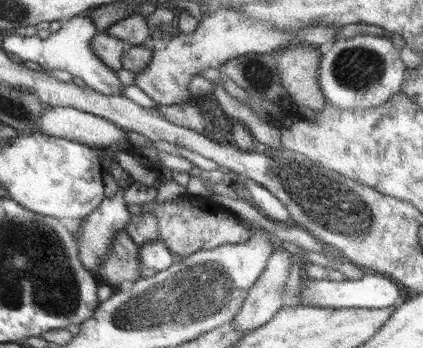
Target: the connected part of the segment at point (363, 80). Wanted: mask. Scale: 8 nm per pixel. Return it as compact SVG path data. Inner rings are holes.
M372 34L354 36L345 40L336 40L336 43L323 49L320 58L320 89L324 91L326 103L337 107L340 110L346 109L373 109L387 103L396 93L402 91L404 81L404 69L398 49L392 45L391 37L384 39L384 36Z

